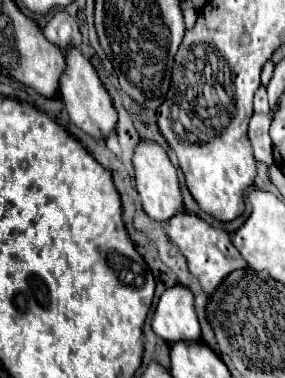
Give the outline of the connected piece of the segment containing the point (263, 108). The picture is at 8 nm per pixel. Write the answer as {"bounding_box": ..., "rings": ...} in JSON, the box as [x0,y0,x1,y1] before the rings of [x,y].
{"bounding_box":[255,87,269,113],"rings":[[[259,87],[255,93],[255,113],[269,113],[269,103],[267,103],[267,89]]]}

